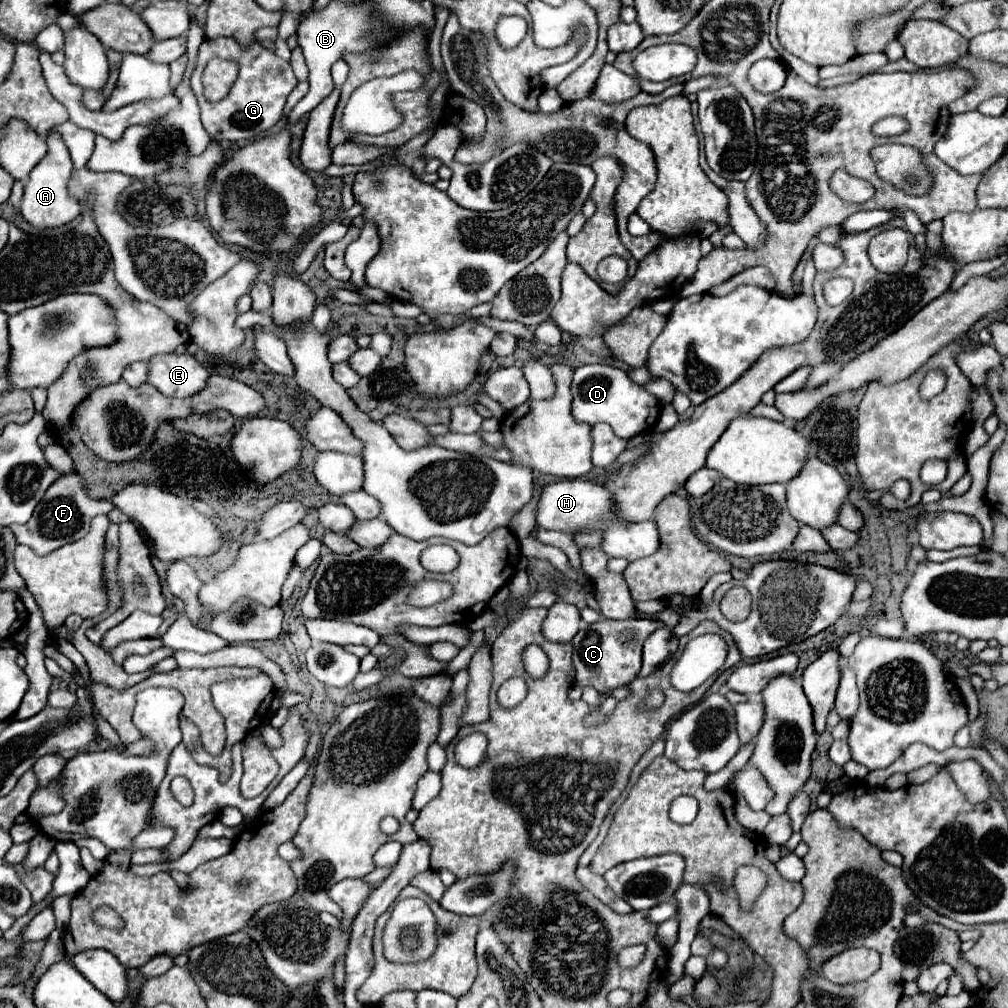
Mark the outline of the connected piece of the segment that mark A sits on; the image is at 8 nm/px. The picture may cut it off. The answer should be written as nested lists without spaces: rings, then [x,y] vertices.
[[[51,133],[47,137],[47,147],[49,147],[47,157],[43,161],[39,161],[39,165],[35,165],[35,169],[29,173],[29,181],[25,185],[23,201],[21,201],[21,207],[19,207],[25,221],[31,227],[37,227],[37,229],[61,227],[61,225],[71,223],[77,215],[81,215],[79,203],[73,201],[67,195],[67,181],[73,173],[73,163],[71,163],[71,157],[69,157],[69,149],[57,133]]]

